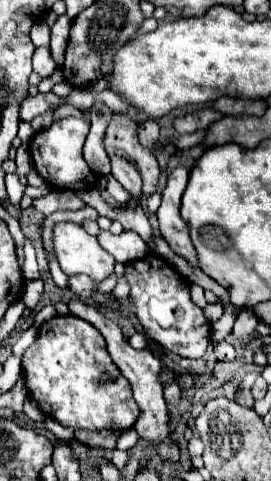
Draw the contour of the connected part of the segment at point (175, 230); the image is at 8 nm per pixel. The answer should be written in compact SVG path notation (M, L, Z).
M178 167L168 175L168 185L162 191L162 205L156 211L160 235L168 243L168 247L190 261L190 265L198 265L196 251L190 243L188 227L180 217L180 199L188 183L188 169Z

